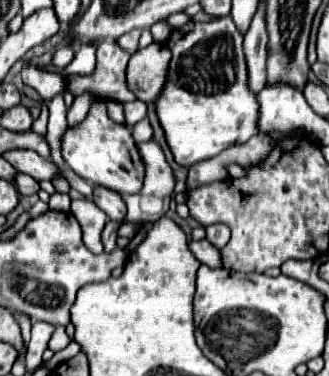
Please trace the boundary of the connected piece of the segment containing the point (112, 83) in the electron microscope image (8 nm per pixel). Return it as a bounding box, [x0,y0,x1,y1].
[67,39,133,103]

